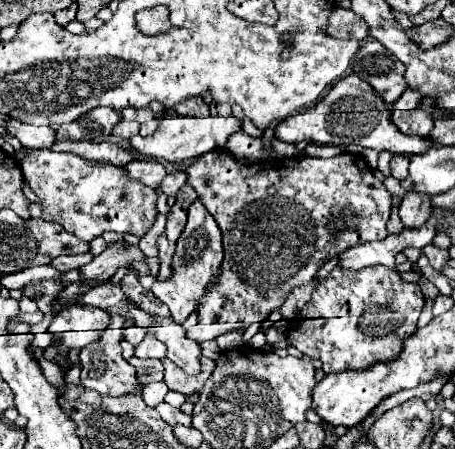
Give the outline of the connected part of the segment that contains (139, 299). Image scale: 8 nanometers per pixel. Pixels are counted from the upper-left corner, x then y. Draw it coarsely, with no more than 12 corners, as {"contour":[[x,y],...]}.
{"contour":[[136,274],[120,284],[140,310],[170,318],[168,306],[158,302],[150,290],[142,288]]}

